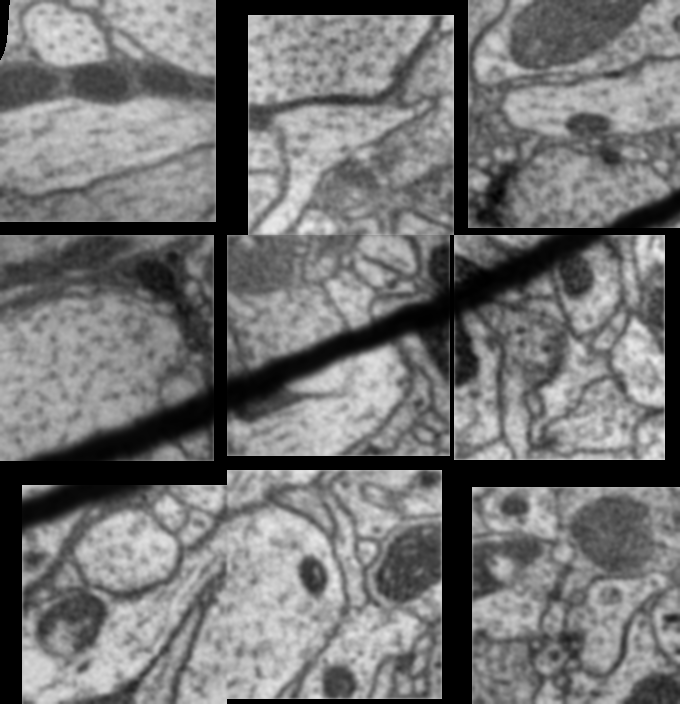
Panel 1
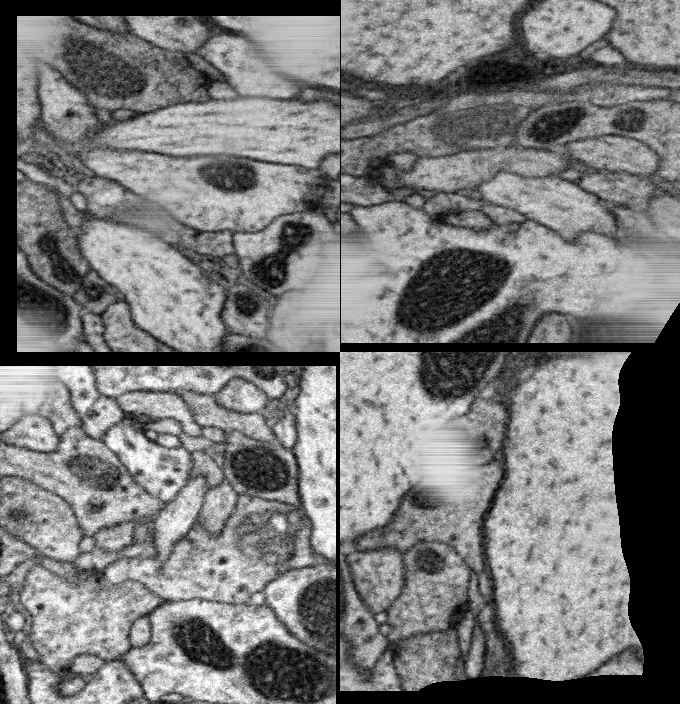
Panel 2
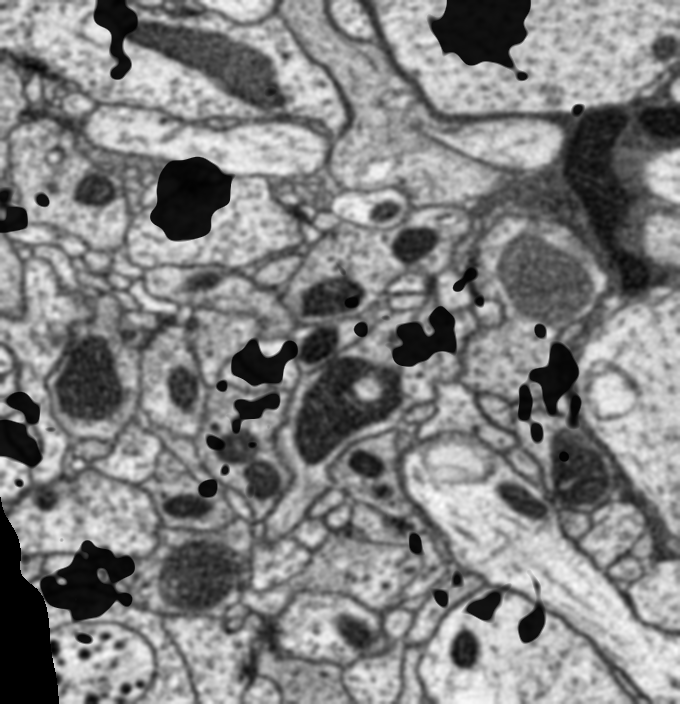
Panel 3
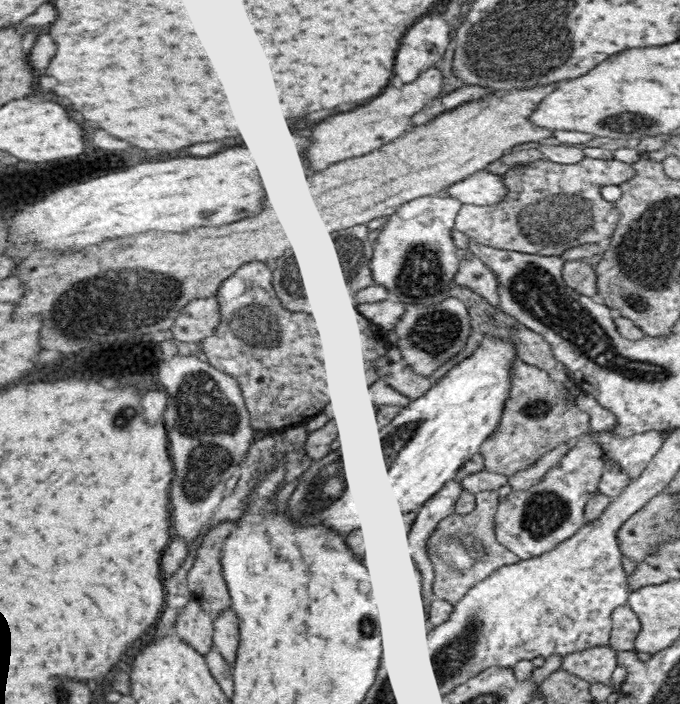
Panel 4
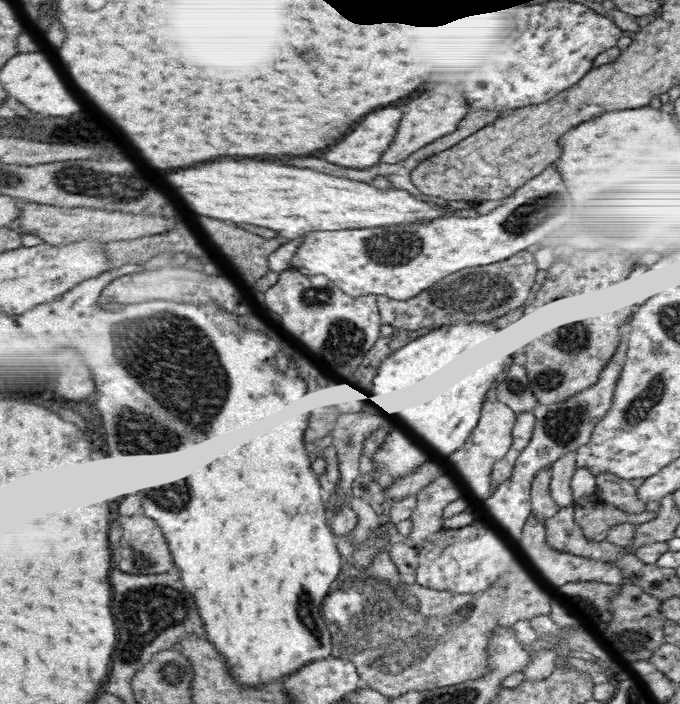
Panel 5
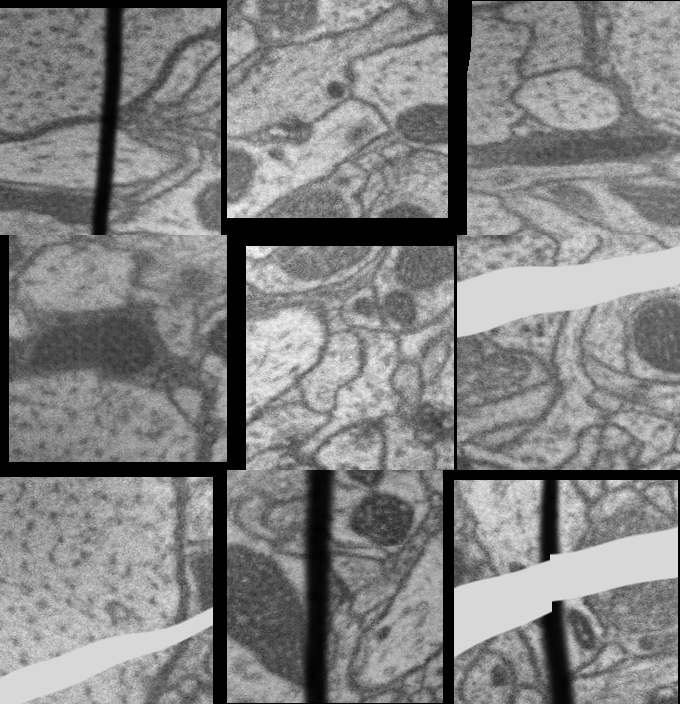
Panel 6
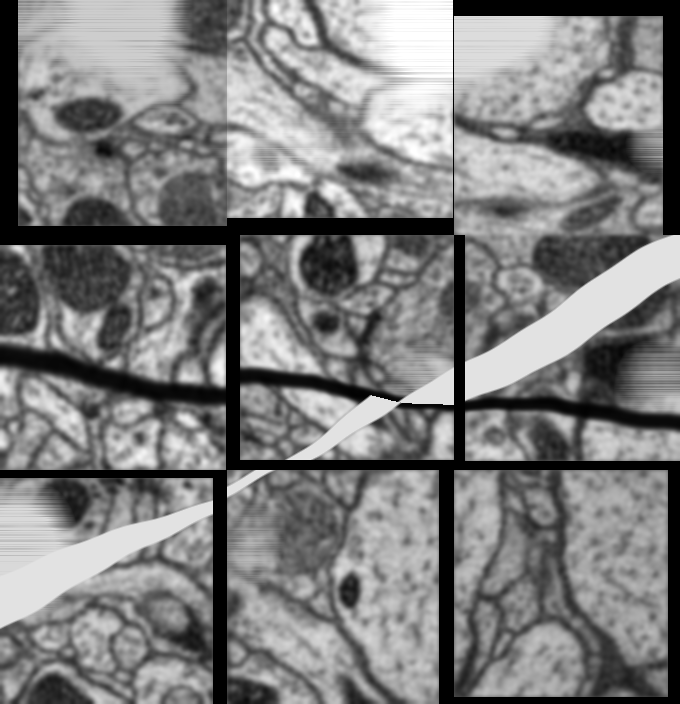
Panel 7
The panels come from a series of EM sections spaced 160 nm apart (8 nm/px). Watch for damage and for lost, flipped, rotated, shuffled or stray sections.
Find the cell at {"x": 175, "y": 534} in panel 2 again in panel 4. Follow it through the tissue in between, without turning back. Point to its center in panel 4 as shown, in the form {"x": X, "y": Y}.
{"x": 539, "y": 416}

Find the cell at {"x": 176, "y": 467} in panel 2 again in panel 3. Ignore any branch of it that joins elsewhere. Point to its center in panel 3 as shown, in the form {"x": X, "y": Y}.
{"x": 271, "y": 562}

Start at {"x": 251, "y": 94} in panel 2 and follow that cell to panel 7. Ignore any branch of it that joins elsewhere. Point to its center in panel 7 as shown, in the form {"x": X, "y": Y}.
{"x": 286, "y": 10}

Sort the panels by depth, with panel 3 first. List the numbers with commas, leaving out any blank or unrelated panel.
3, 1, 4, 7, 6, 5, 2

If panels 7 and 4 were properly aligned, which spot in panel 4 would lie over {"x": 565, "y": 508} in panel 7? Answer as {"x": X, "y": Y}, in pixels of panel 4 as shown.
{"x": 159, "y": 544}

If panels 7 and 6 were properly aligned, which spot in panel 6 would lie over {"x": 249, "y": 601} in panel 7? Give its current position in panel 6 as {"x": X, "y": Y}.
{"x": 485, "y": 413}

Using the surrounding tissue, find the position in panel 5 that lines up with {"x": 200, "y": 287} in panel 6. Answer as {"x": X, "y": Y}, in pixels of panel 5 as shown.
{"x": 115, "y": 292}

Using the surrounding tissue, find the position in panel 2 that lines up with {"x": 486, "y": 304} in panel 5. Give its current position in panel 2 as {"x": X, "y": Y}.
{"x": 128, "y": 226}

